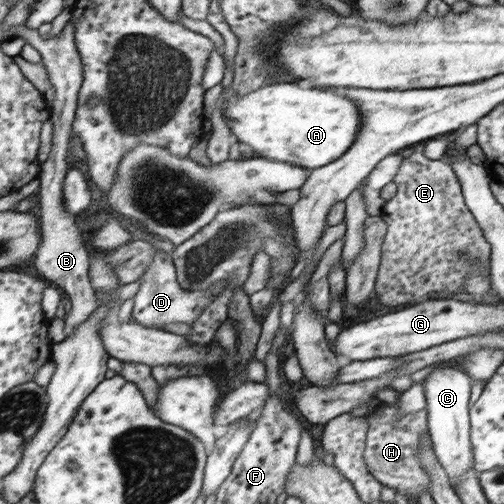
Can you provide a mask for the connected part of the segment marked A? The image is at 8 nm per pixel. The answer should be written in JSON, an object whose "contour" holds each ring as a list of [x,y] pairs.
{"contour":[[[266,84],[246,96],[233,96],[226,108],[228,127],[238,142],[249,144],[254,154],[269,160],[290,162],[302,168],[319,169],[338,161],[354,144],[360,128],[358,106],[342,94],[326,92],[320,88],[300,88],[296,84]]]}

